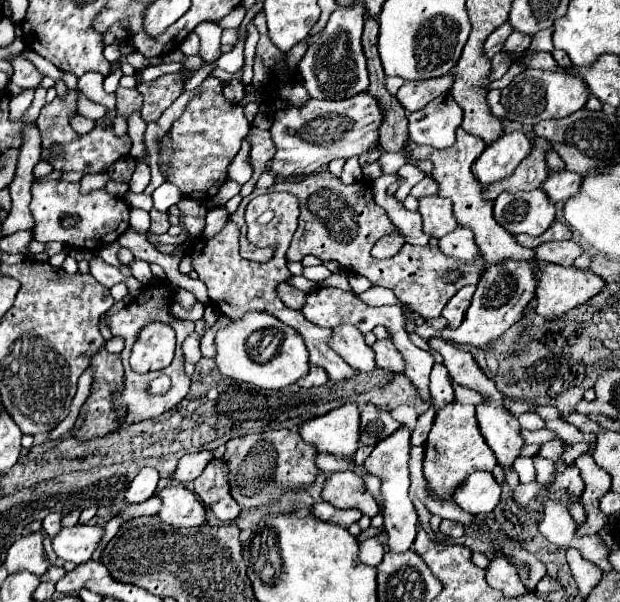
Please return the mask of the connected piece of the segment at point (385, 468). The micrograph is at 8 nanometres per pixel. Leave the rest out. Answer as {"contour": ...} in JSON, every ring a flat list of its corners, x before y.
{"contour":[[401,426,395,434,385,438,383,442,379,442,375,446,375,450,371,452,371,456,365,460,365,468,381,480,381,496,383,496,381,512,385,516,385,528,387,528,387,536,389,536,387,544,389,544,391,552,407,552,413,546,413,540,417,534,417,512,407,494,409,492,407,460,409,460,409,448,411,448,409,438,411,438,409,428]]}

